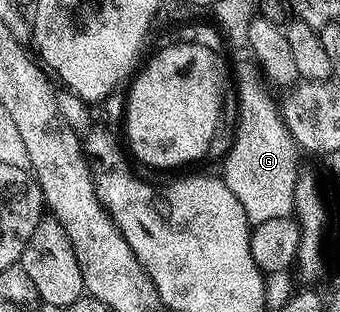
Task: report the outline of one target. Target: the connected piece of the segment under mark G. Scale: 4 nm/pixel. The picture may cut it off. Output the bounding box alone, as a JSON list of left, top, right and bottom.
[223,68,297,226]

